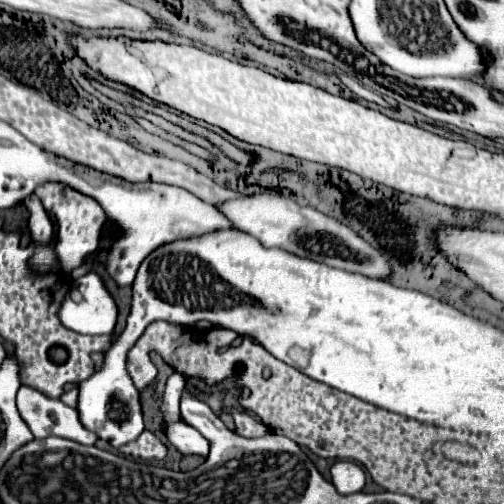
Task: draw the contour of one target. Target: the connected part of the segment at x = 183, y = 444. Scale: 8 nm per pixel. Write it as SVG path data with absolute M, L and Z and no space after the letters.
M170 422L166 426L168 440L182 452L182 454L200 454L208 456L208 442L206 438L192 426L184 422Z

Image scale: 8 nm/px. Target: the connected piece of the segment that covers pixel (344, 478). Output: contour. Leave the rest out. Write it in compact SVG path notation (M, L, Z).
M340 460L336 462L332 468L332 484L336 486L336 490L340 494L354 494L354 492L360 492L366 484L366 476L364 476L364 470L354 464L354 462L348 462L348 460Z

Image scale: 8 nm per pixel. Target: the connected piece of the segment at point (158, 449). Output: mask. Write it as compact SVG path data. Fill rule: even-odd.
M144 430L134 442L128 442L118 450L134 460L162 460L166 456L166 446L150 430Z

